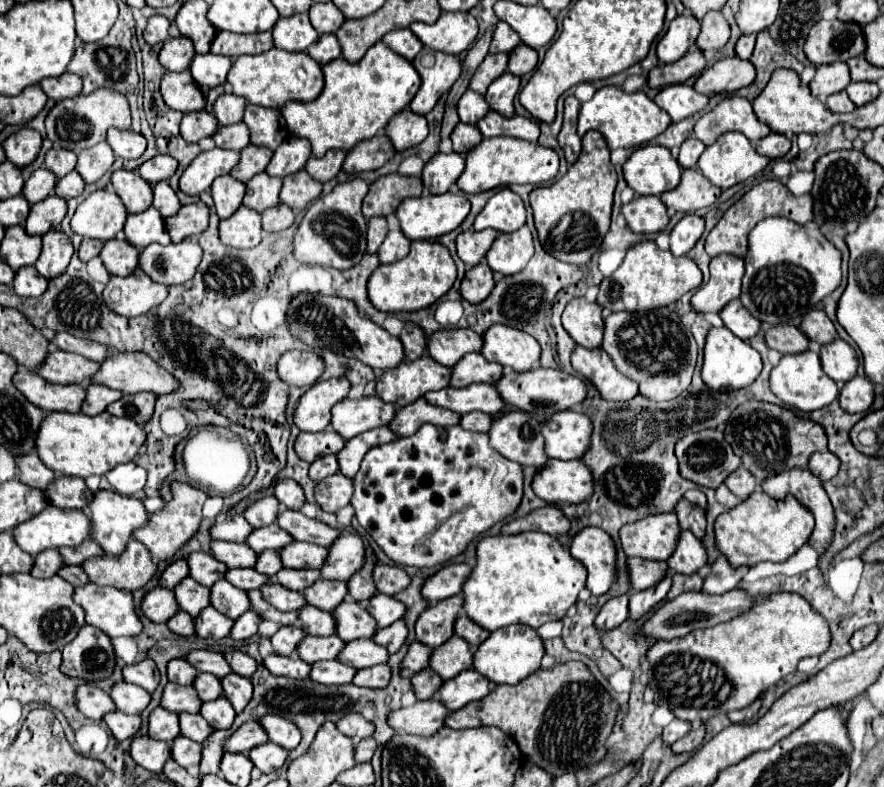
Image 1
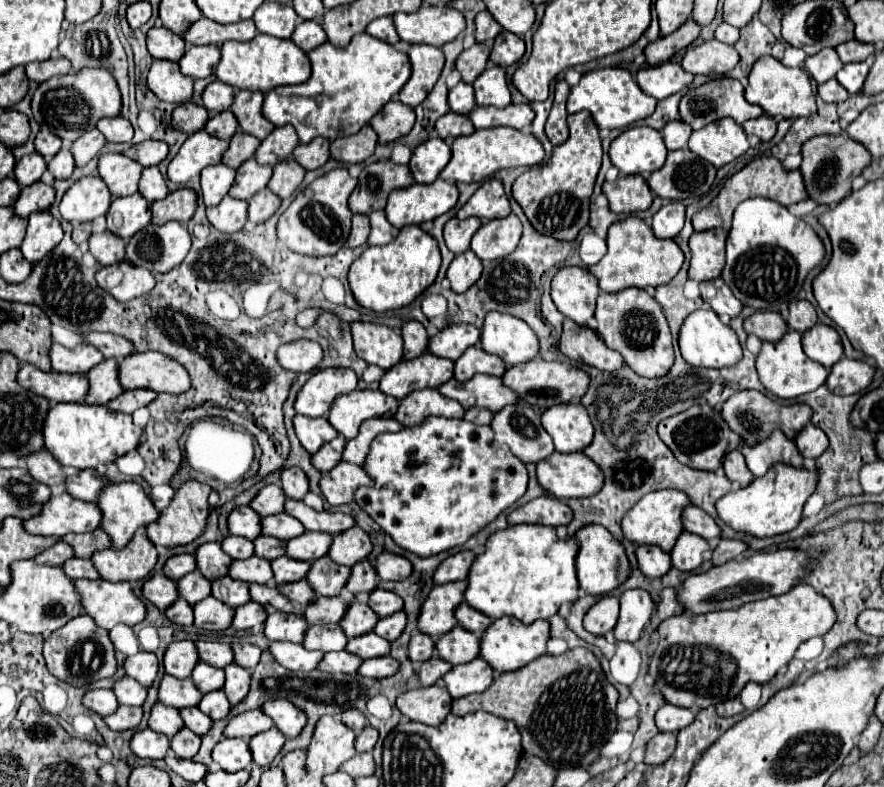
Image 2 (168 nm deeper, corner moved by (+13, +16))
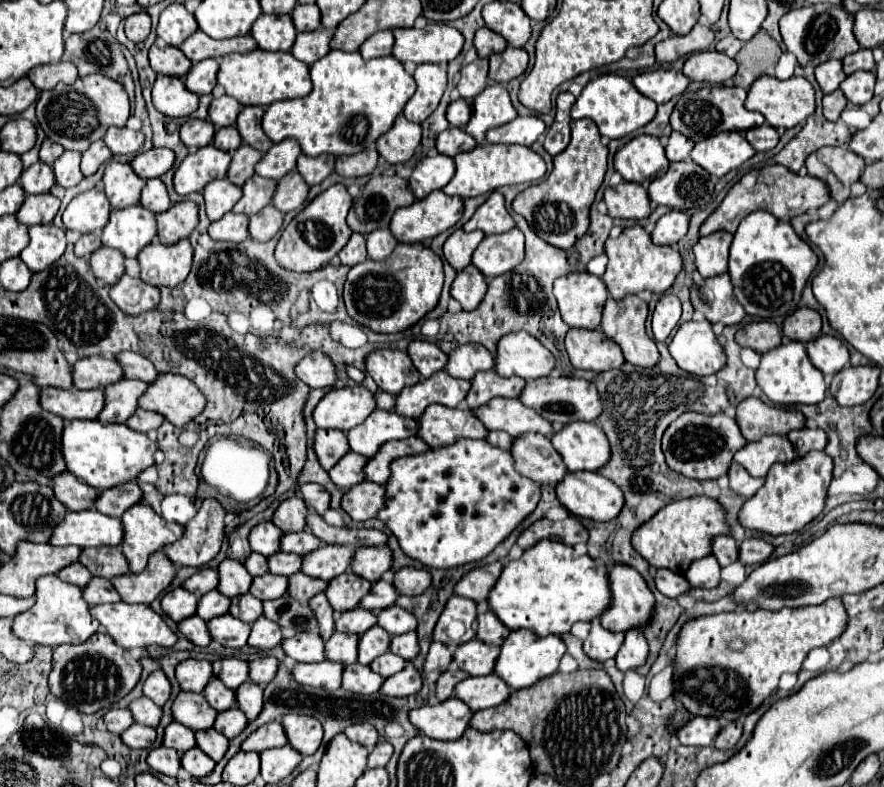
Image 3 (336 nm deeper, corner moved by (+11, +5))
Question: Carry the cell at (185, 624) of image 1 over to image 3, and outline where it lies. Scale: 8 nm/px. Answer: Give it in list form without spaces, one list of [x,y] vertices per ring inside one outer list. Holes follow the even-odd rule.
[[[192,615],[192,617],[184,619],[184,621],[180,621],[178,627],[180,627],[180,631],[184,633],[184,637],[190,639],[190,641],[192,641],[194,645],[198,645],[198,647],[208,647],[210,641],[212,641],[206,621],[200,619],[198,615]]]

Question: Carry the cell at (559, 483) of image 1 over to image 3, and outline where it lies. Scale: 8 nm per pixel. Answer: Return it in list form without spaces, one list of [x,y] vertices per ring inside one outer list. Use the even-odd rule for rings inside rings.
[[[578,471],[556,487],[560,503],[574,515],[592,521],[616,519],[624,507],[624,495],[616,483],[600,473]]]

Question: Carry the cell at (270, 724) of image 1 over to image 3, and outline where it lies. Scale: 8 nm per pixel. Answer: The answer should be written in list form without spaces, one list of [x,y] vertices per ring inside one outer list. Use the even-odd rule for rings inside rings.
[[[284,715],[284,731],[290,745],[302,755],[312,755],[322,743],[322,723],[306,715]]]

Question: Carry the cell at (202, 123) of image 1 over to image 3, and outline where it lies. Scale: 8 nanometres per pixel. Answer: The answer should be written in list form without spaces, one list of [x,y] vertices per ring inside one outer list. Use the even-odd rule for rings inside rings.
[[[186,119],[186,123],[180,129],[180,139],[186,147],[206,147],[212,143],[214,139],[214,125],[210,121],[202,121],[202,119]]]

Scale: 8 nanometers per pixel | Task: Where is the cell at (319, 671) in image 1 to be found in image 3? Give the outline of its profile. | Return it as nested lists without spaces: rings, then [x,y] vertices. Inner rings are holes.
[[[360,663],[348,665],[344,669],[344,677],[342,677],[342,687],[346,691],[352,693],[360,693],[360,695],[374,695],[380,691],[384,683],[384,677],[380,677],[378,673],[374,673],[370,667],[364,667]]]

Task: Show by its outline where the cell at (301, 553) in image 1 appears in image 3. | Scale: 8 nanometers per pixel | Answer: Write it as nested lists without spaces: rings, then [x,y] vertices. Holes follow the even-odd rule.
[[[320,545],[316,551],[312,551],[312,555],[304,555],[302,573],[330,581],[350,569],[354,551],[356,551],[354,547]]]

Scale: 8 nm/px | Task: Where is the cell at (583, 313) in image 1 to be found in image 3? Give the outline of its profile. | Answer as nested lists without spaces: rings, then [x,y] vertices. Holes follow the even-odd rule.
[[[568,273],[554,283],[554,295],[562,319],[570,327],[596,329],[602,319],[602,309],[608,297],[606,285],[600,277],[584,273]]]

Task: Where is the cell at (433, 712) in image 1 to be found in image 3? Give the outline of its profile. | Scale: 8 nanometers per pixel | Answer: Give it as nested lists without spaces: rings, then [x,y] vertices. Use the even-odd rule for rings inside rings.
[[[452,697],[438,705],[422,705],[412,709],[410,721],[432,739],[454,741],[464,735],[472,715],[472,709],[464,701]]]

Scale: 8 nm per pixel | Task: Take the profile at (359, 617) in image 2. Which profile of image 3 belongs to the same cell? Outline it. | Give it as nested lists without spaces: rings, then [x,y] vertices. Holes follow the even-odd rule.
[[[372,627],[366,633],[360,635],[360,647],[358,647],[358,663],[370,665],[376,657],[384,655],[390,649],[390,635],[380,627]]]

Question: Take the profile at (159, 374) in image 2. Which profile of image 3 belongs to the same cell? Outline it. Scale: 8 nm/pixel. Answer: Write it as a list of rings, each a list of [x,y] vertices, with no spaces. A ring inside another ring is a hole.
[[[162,373],[160,379],[148,387],[144,399],[140,399],[140,407],[164,415],[164,419],[176,427],[184,427],[204,411],[206,397],[190,379]]]

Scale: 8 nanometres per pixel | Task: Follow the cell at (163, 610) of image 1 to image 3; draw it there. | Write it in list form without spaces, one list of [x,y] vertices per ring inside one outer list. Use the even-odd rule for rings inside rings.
[[[174,589],[174,591],[168,591],[164,597],[162,597],[162,609],[164,613],[180,623],[184,619],[188,619],[190,615],[196,615],[196,607],[198,607],[198,597],[186,589]]]

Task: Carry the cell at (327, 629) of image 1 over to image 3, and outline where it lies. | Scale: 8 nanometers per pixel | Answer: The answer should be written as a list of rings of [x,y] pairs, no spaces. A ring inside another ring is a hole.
[[[356,607],[352,611],[346,611],[336,619],[336,631],[348,631],[348,633],[364,633],[370,627],[378,623],[376,615],[372,611],[366,611],[362,607]]]

